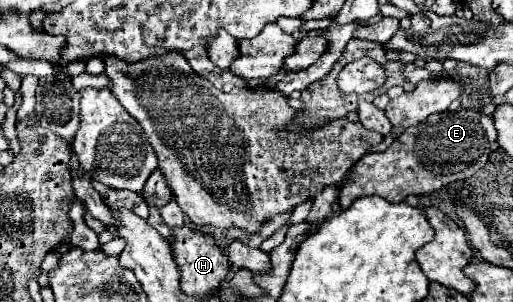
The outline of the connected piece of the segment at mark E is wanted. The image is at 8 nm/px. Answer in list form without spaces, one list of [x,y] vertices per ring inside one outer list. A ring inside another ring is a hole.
[[[459,108],[457,112],[433,114],[415,128],[407,128],[403,136],[385,152],[365,154],[351,170],[343,184],[339,184],[339,204],[349,208],[361,196],[381,196],[387,202],[403,202],[407,196],[423,196],[445,188],[451,182],[471,178],[485,166],[491,144],[497,134],[493,128],[493,116],[483,114],[479,108]],[[417,140],[417,158],[415,158]]]

